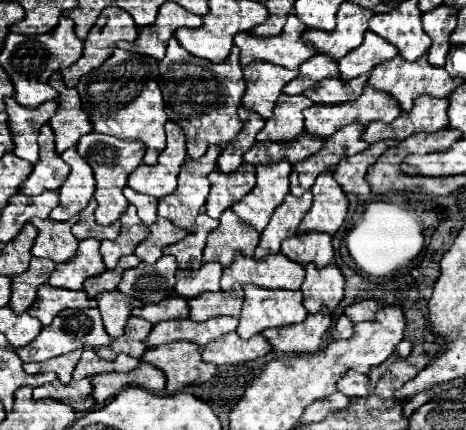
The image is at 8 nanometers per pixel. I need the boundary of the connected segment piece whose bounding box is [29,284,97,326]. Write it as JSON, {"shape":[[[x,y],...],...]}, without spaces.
{"shape":[[[43,284],[39,288],[37,300],[29,308],[29,314],[39,318],[43,326],[49,326],[53,318],[67,308],[95,308],[97,302],[87,296],[83,290],[63,290],[63,288],[51,288],[49,284]]]}

